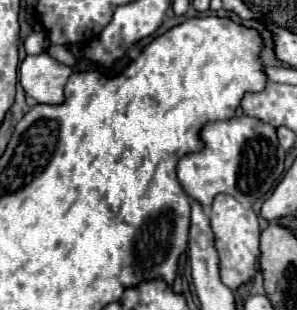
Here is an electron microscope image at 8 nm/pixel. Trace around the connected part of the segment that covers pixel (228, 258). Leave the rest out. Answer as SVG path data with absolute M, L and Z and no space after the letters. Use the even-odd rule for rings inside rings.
M216 195L214 203L210 207L210 219L212 229L216 235L216 249L220 253L220 277L226 287L236 291L242 283L254 277L256 263L258 263L258 217L250 207L240 205L232 195Z

